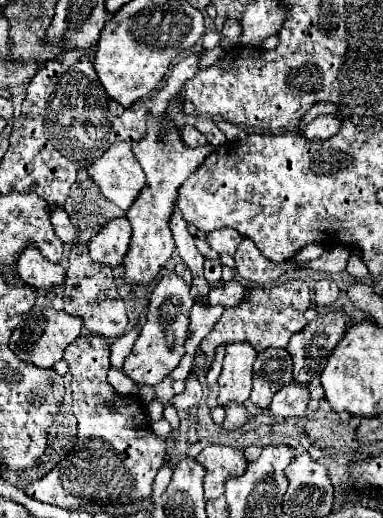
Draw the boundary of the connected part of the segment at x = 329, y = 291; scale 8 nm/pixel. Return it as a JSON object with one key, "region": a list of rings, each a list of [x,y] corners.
{"region":[[[321,279],[315,283],[315,303],[319,307],[327,307],[335,303],[337,297],[339,297],[339,287],[331,279]]]}

